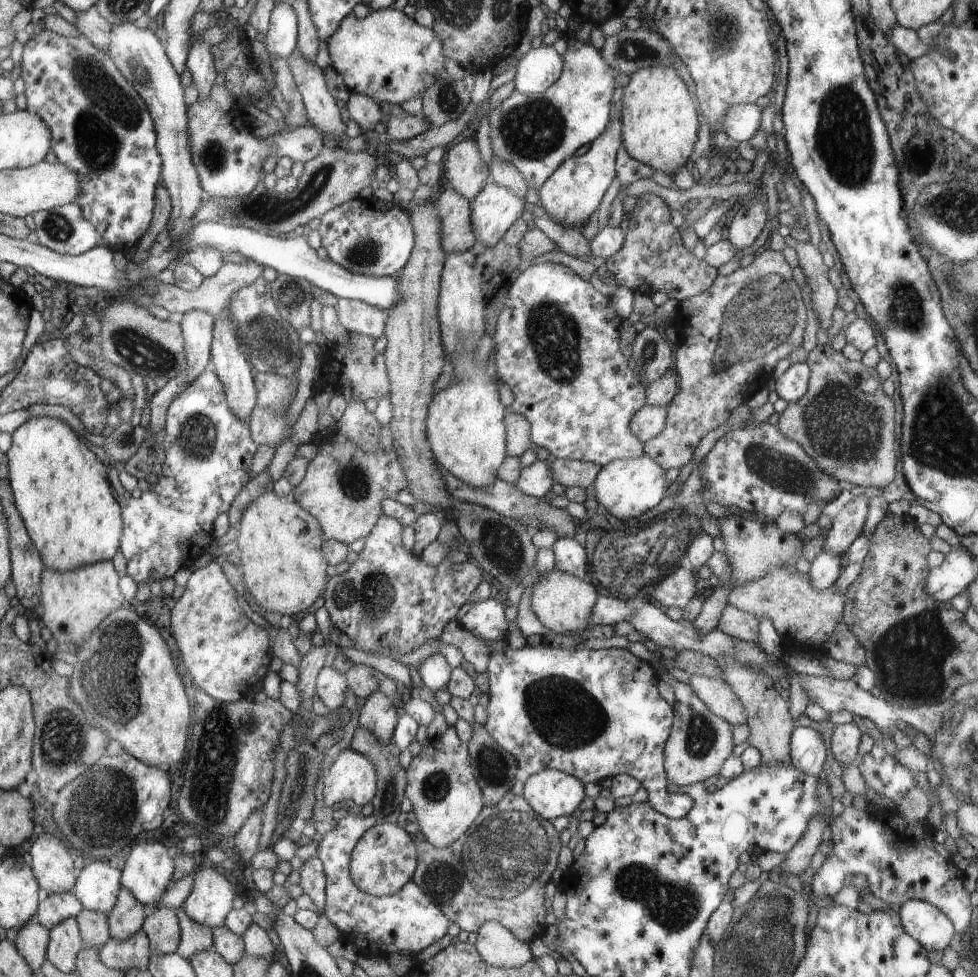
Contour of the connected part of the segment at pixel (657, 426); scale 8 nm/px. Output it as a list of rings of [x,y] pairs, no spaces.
[[[647,404],[642,406],[630,422],[631,431],[646,443],[665,430],[666,418],[668,418],[668,407]]]

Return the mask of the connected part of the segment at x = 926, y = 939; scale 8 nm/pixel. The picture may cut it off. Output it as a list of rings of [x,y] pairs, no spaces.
[[[908,901],[897,910],[901,925],[926,950],[944,950],[949,947],[955,928],[943,912],[927,902]]]

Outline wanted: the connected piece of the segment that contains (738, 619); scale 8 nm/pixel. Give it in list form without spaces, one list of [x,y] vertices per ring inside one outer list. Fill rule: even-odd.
[[[729,604],[724,610],[721,622],[717,628],[728,636],[738,638],[738,640],[759,644],[758,640],[760,638],[757,637],[758,624],[760,624],[760,620],[754,618],[754,614],[742,612],[742,610],[734,608],[734,605]]]

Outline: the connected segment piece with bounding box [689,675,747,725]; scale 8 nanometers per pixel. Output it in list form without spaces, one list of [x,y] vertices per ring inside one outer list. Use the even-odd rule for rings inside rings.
[[[690,675],[689,684],[715,715],[730,724],[746,723],[746,708],[730,684],[704,675]]]

